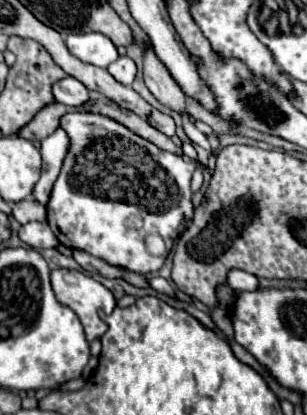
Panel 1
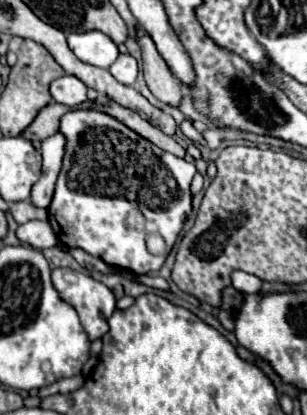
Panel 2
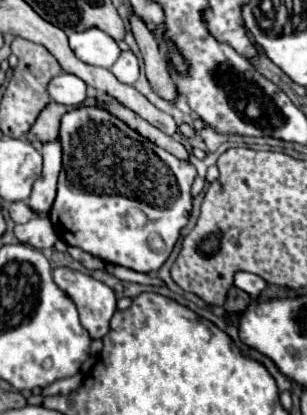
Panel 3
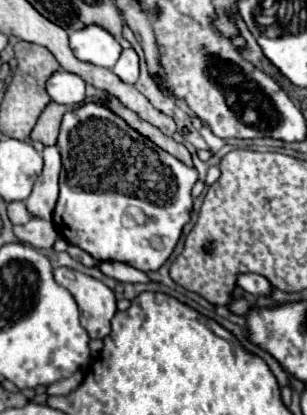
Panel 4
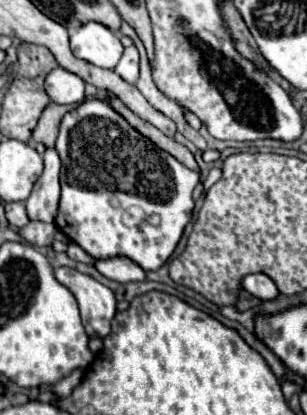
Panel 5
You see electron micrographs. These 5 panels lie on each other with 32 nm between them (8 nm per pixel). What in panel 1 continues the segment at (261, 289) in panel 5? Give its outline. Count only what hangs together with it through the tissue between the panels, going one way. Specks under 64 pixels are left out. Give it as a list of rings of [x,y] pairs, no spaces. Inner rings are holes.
[[[232,270],[232,272],[228,272],[228,286],[232,286],[238,292],[242,292],[242,290],[254,292],[254,290],[260,288],[258,278],[254,274],[244,272],[244,270]]]

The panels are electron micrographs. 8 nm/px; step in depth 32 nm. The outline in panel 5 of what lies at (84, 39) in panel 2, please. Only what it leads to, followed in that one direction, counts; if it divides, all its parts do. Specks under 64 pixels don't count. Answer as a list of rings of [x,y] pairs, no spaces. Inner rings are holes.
[[[86,22],[78,30],[70,32],[70,46],[72,52],[82,60],[108,70],[116,68],[124,52],[118,32],[100,22]]]

